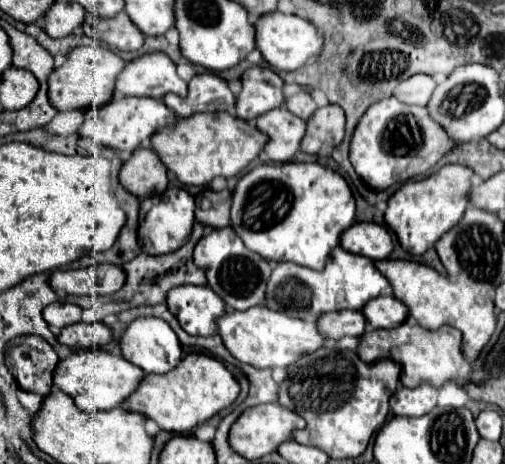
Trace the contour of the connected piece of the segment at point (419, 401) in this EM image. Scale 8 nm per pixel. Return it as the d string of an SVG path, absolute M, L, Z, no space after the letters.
M421 384L421 388L399 386L389 404L395 416L425 416L437 406L437 390L429 384Z

